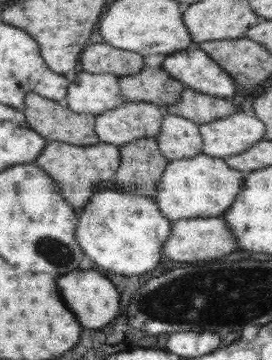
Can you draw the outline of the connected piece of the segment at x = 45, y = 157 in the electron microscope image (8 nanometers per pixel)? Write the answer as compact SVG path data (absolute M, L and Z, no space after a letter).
M99 141L94 146L74 146L66 142L51 142L35 160L57 182L57 188L74 210L84 209L98 186L113 182L121 163L119 147Z

